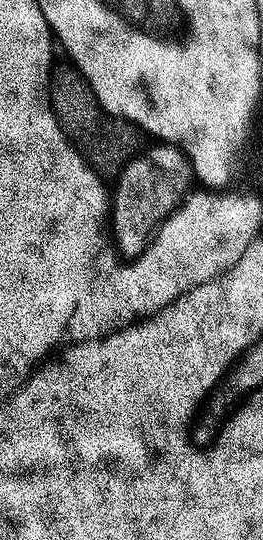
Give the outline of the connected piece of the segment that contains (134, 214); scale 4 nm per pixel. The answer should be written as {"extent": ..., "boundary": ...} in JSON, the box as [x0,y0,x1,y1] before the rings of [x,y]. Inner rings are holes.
{"extent":[111,143,195,259],"boundary":[[[164,143],[154,144],[154,149],[146,148],[128,161],[117,174],[117,190],[111,193],[111,233],[115,246],[122,258],[132,259],[141,254],[147,239],[154,236],[155,230],[167,220],[185,201],[195,176],[188,157],[180,149]]]}

